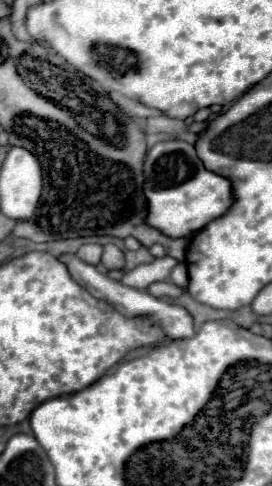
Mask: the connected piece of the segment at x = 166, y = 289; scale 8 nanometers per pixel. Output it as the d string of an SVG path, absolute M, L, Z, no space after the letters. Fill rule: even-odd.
M160 281L160 283L152 283L152 287L148 287L146 291L154 297L172 297L174 299L174 297L182 295L186 289L174 285L172 281Z

